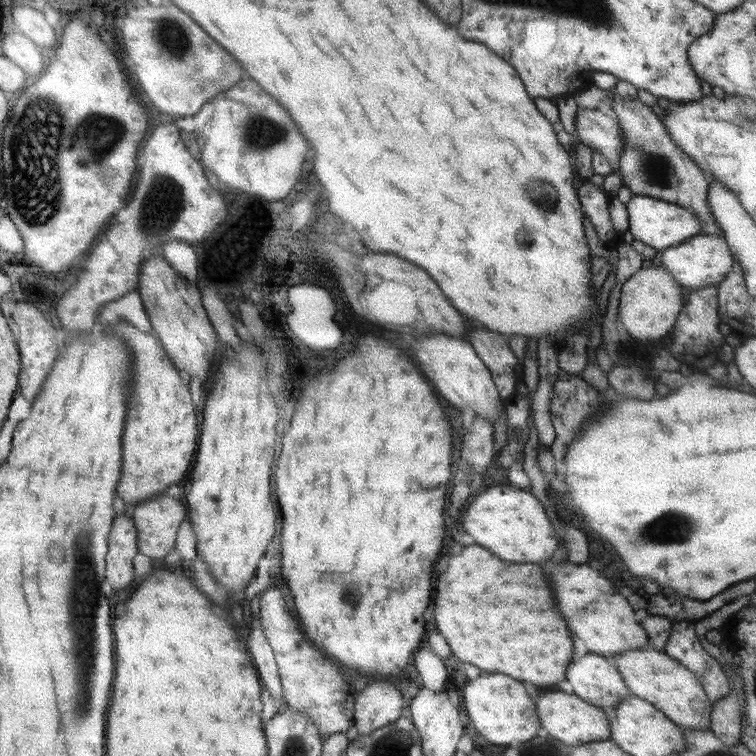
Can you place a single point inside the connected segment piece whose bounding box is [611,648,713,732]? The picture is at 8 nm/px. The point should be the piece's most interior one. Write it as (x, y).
(669, 686)

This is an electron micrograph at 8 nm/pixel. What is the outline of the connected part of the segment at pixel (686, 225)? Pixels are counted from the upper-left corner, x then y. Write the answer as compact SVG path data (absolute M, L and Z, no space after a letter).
M631 196L631 200L627 202L627 214L629 214L629 232L633 234L633 240L641 240L647 246L653 246L657 252L671 246L679 246L681 242L701 234L701 220L693 210L687 210L685 206L671 204L665 200Z

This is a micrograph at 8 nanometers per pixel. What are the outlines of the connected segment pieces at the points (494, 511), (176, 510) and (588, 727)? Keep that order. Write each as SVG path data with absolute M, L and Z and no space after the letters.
M493 486L491 490L475 494L475 500L465 512L465 528L481 546L487 546L489 550L495 550L499 558L507 562L543 562L551 560L559 546L559 534L543 506L543 502L521 488L511 486Z
M169 494L137 504L131 516L139 526L141 554L165 560L177 546L181 524L189 516L187 512L187 506Z
M559 690L559 692L541 694L537 704L539 704L539 714L543 718L545 730L551 736L555 736L557 740L565 742L567 746L579 748L579 746L585 746L587 742L603 742L603 740L609 740L613 734L613 728L611 728L611 722L609 722L609 716L605 714L605 710L589 704L585 698L577 696L575 692L567 694L567 692Z

